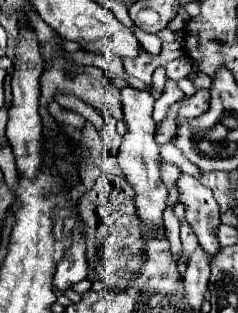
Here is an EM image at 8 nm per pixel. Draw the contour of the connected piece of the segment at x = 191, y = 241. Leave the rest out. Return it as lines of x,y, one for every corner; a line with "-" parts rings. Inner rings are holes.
187,220
181,222
181,244
183,244
183,256
189,260
189,256
193,254
193,250
199,246
195,232
191,230
191,226
187,224

